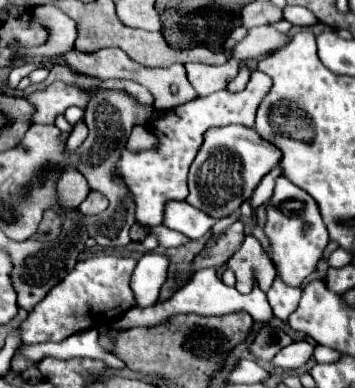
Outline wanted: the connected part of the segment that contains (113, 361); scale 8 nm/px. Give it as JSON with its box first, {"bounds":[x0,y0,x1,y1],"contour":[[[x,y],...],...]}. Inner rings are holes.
{"bounds":[25,329,125,369],"contour":[[[87,329],[81,333],[75,333],[59,343],[39,343],[33,347],[25,347],[25,355],[31,357],[31,361],[41,361],[43,357],[57,357],[57,359],[73,359],[73,357],[89,357],[89,359],[101,359],[107,361],[113,369],[123,369],[125,365],[115,357],[109,355],[97,339],[97,329]]]}

